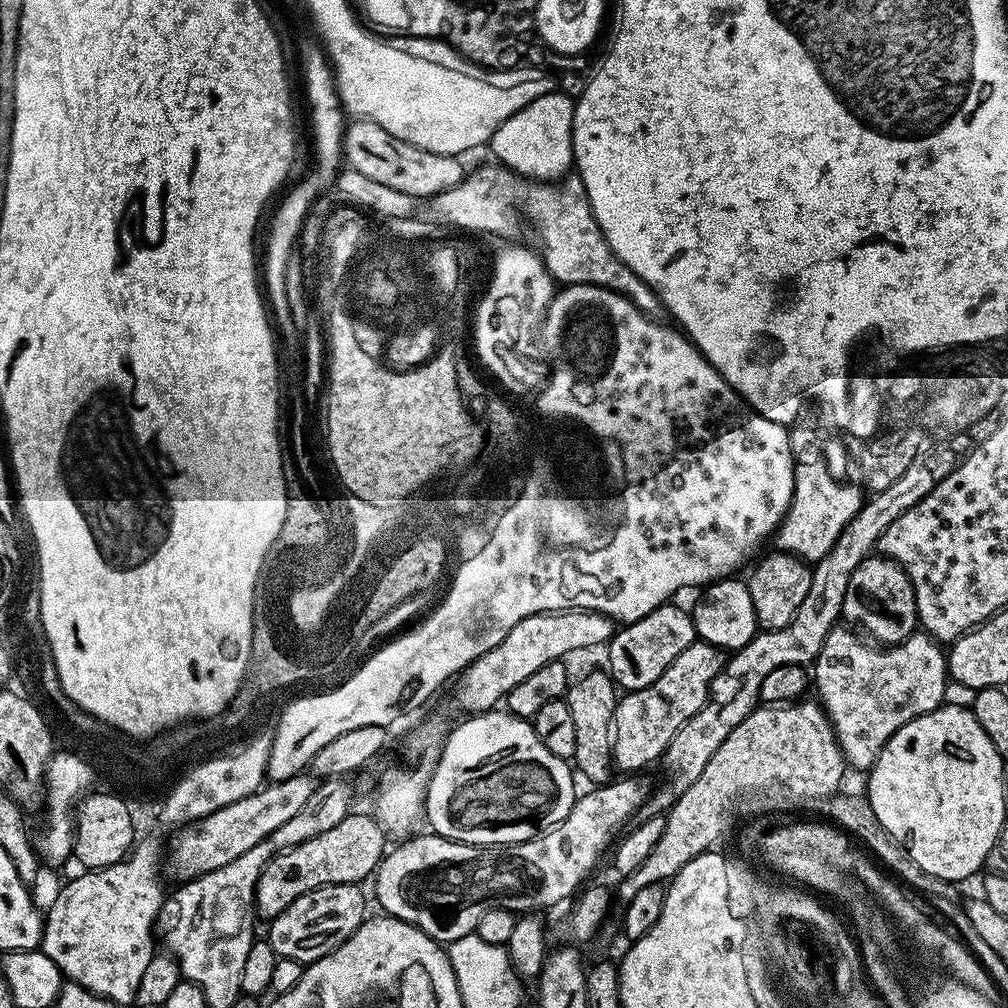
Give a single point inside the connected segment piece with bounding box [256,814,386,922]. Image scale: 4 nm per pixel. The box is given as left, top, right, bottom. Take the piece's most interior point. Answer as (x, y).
(348, 853)

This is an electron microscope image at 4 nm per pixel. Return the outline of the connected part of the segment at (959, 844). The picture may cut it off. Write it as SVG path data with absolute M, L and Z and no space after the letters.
M944 704L932 712L922 714L902 726L886 742L878 762L866 776L866 795L878 822L934 878L961 882L983 869L988 855L1002 830L1004 812L1005 757L994 750L994 742L986 738L986 730L978 726L971 708Z

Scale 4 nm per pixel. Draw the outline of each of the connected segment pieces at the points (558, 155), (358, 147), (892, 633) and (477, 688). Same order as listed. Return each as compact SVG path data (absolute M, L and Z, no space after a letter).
M559 90L542 98L534 98L530 106L522 106L518 114L510 114L498 130L494 130L490 149L503 167L509 168L527 180L555 182L569 175L573 167L572 123L576 105L573 97Z
M356 118L351 122L352 125L349 123L343 129L343 159L347 167L358 170L358 174L366 174L366 178L375 178L394 190L402 190L402 194L417 198L431 198L465 179L466 168L459 157L434 154L410 142L402 142L402 138L394 138L372 120Z
M879 554L866 557L854 574L850 574L846 598L842 602L842 616L849 625L863 630L881 646L901 644L918 628L914 586L904 567Z
M540 612L537 616L522 618L522 622L510 629L506 638L494 646L494 650L482 654L469 668L459 673L455 681L456 704L464 714L493 711L499 705L496 703L508 697L518 682L534 674L534 670L542 670L546 662L564 660L571 652L580 652L583 648L607 645L613 635L614 621L602 612Z

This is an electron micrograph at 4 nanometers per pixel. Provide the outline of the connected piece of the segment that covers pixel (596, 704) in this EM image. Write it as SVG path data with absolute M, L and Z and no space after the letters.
M607 671L588 672L571 681L566 693L570 714L574 717L576 745L574 746L574 768L593 785L607 784L614 776L612 742L614 739L614 721L618 703L618 685Z

